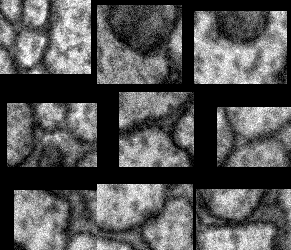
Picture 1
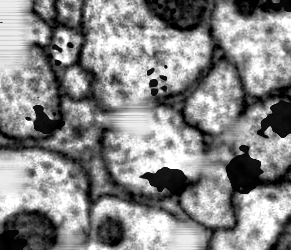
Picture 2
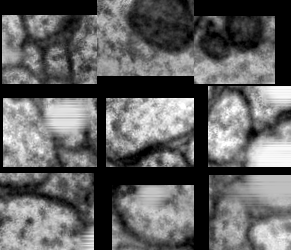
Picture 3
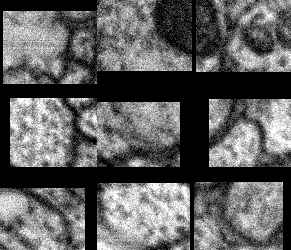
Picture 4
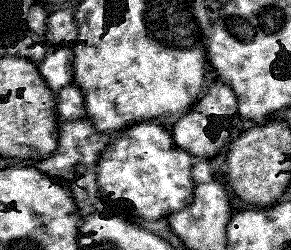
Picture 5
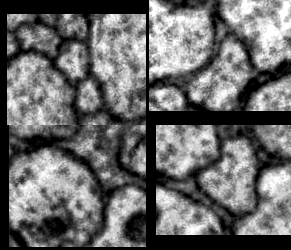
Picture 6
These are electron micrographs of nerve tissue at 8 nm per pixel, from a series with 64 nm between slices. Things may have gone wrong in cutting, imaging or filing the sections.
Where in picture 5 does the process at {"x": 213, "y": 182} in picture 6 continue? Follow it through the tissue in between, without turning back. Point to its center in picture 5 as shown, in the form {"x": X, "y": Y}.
{"x": 203, "y": 226}

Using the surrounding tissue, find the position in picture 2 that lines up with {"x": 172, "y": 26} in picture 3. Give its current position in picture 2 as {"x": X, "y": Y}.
{"x": 185, "y": 5}

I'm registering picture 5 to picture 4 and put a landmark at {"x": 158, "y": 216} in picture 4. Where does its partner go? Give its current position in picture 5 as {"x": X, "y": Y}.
{"x": 159, "y": 186}

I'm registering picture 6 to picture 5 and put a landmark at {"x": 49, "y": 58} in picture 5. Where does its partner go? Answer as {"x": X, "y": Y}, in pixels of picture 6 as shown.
{"x": 64, "y": 52}

